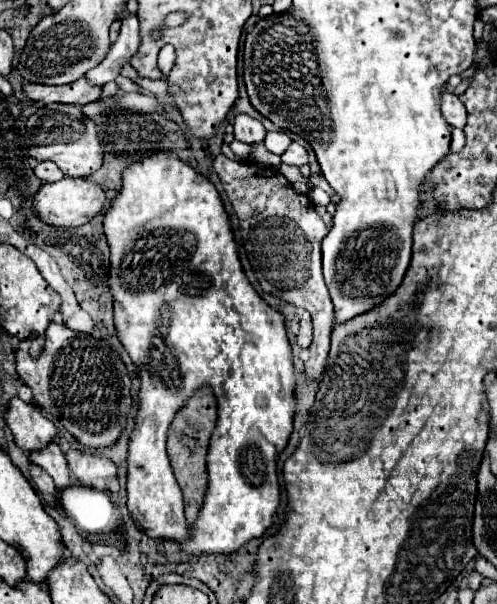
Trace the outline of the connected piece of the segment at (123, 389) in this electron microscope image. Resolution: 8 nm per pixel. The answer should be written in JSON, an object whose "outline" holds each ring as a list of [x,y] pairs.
{"outline":[[[52,322],[46,330],[46,344],[40,358],[34,360],[28,350],[28,340],[16,348],[16,372],[32,388],[34,404],[52,414],[82,446],[112,446],[120,438],[132,408],[132,380],[112,346],[92,334],[74,332],[66,324]]]}

